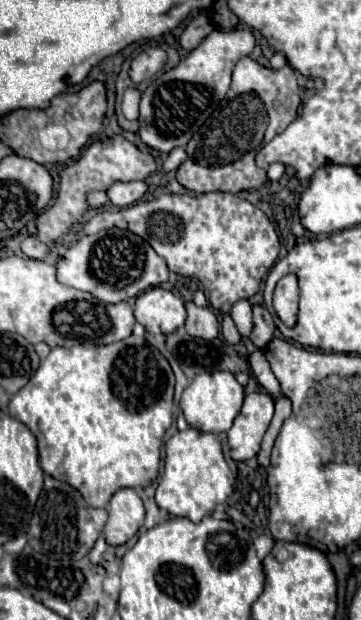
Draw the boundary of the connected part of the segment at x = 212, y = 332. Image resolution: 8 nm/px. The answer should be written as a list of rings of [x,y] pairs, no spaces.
[[[187,302],[185,306],[187,306],[187,322],[185,322],[187,334],[203,340],[211,340],[219,334],[217,318],[209,306],[197,308],[193,302]]]

